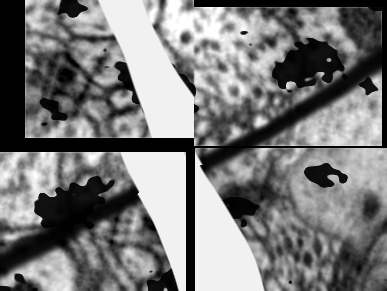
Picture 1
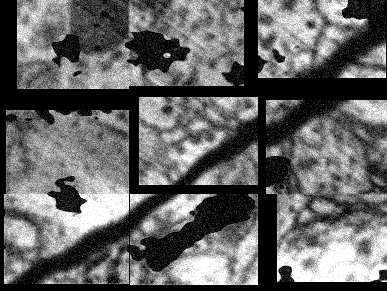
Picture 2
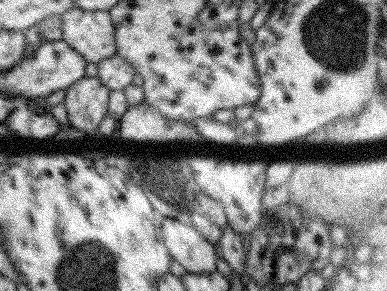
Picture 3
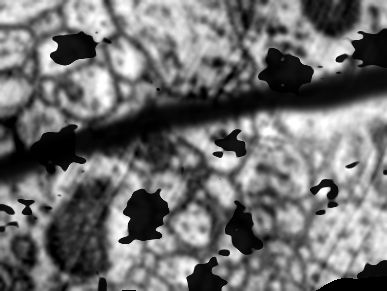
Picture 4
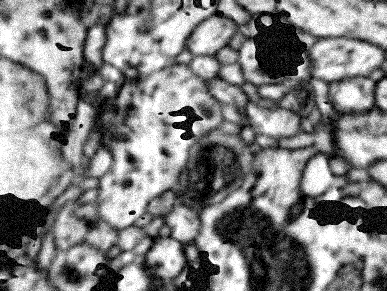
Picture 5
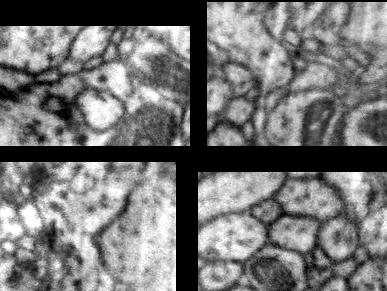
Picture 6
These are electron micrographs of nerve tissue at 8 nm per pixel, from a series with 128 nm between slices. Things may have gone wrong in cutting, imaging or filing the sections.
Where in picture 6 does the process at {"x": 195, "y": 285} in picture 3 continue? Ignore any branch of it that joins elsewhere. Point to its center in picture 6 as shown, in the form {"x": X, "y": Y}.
{"x": 226, "y": 141}

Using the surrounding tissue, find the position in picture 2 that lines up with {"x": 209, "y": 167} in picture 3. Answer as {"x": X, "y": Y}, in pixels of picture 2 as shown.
{"x": 183, "y": 200}

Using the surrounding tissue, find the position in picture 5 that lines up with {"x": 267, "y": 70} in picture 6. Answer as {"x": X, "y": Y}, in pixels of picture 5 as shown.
{"x": 118, "y": 198}

